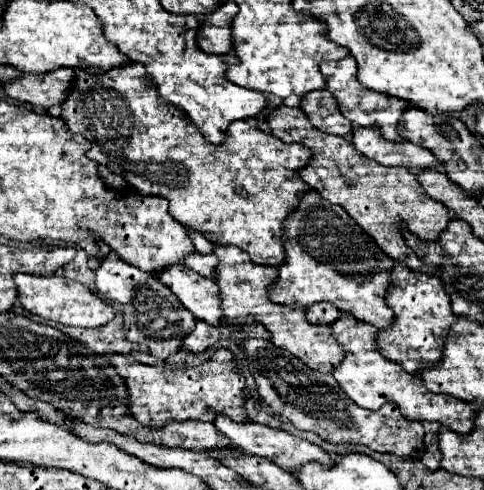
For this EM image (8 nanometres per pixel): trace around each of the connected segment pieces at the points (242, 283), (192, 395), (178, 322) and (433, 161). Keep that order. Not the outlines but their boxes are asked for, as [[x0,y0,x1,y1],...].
[[215,245,345,373],[111,349,249,427],[97,255,195,361],[353,127,443,171]]

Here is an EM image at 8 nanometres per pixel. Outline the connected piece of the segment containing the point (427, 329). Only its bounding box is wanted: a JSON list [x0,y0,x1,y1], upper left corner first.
[379,271,455,373]

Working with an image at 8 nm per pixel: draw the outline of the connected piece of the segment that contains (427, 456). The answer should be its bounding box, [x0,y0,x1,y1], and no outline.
[421,445,441,471]

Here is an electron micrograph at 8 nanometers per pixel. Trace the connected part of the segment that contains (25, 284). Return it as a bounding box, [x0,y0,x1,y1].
[15,275,117,327]

